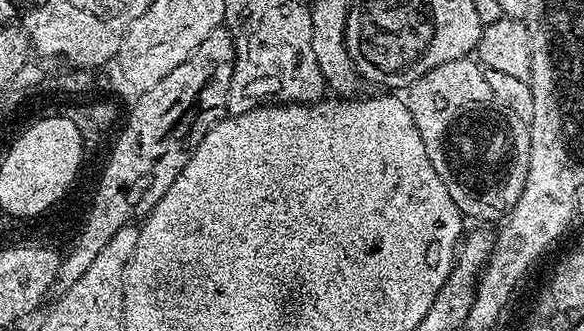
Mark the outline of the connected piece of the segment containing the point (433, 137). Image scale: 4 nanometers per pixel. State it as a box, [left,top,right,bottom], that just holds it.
[408,58,530,222]

